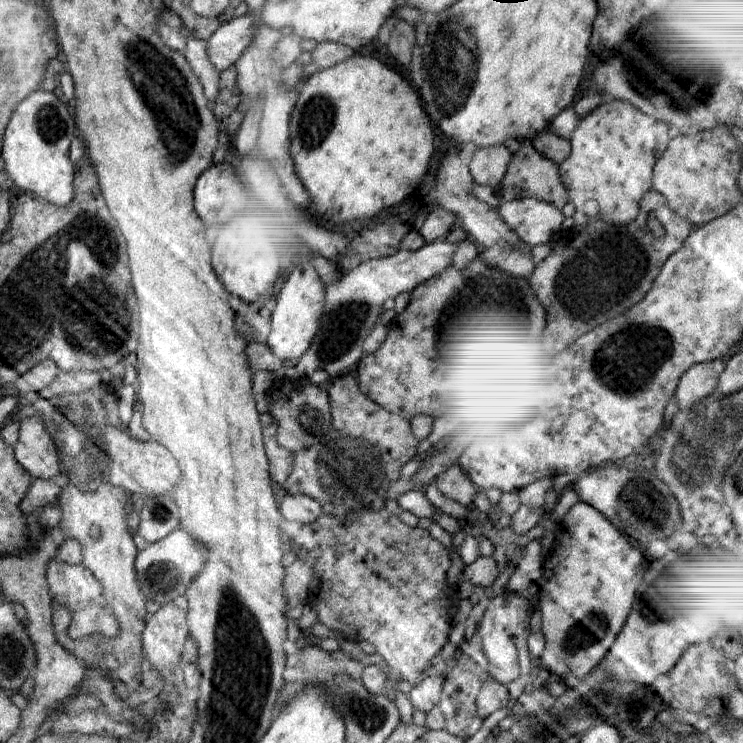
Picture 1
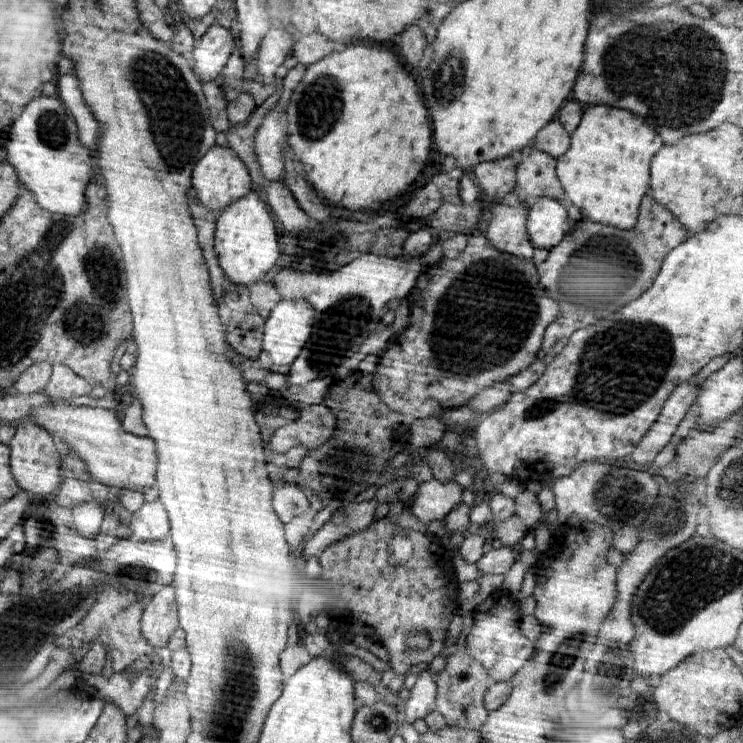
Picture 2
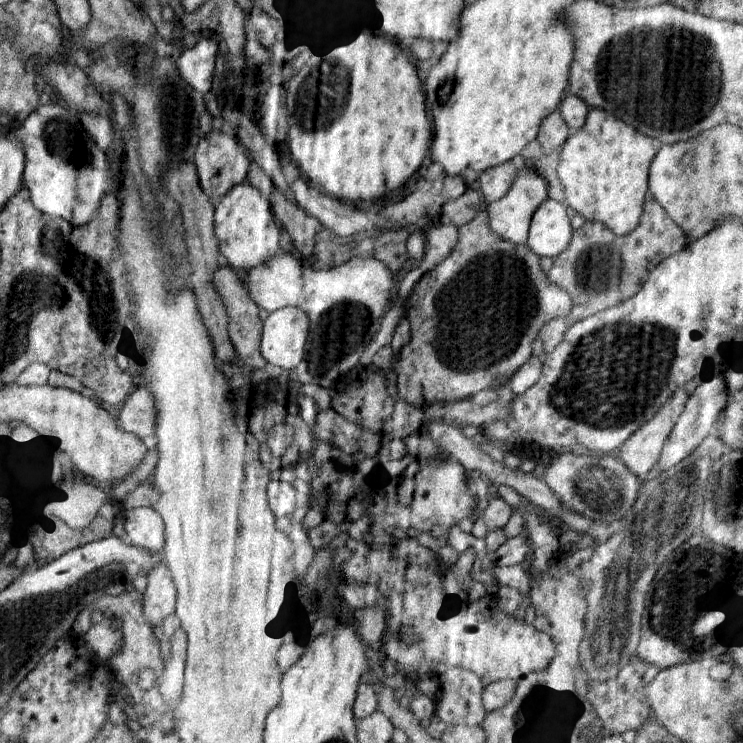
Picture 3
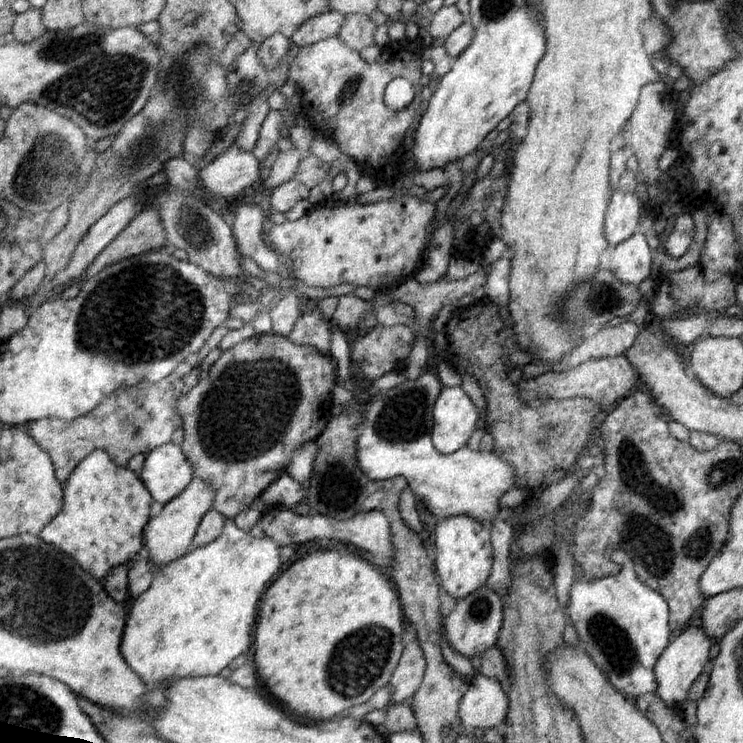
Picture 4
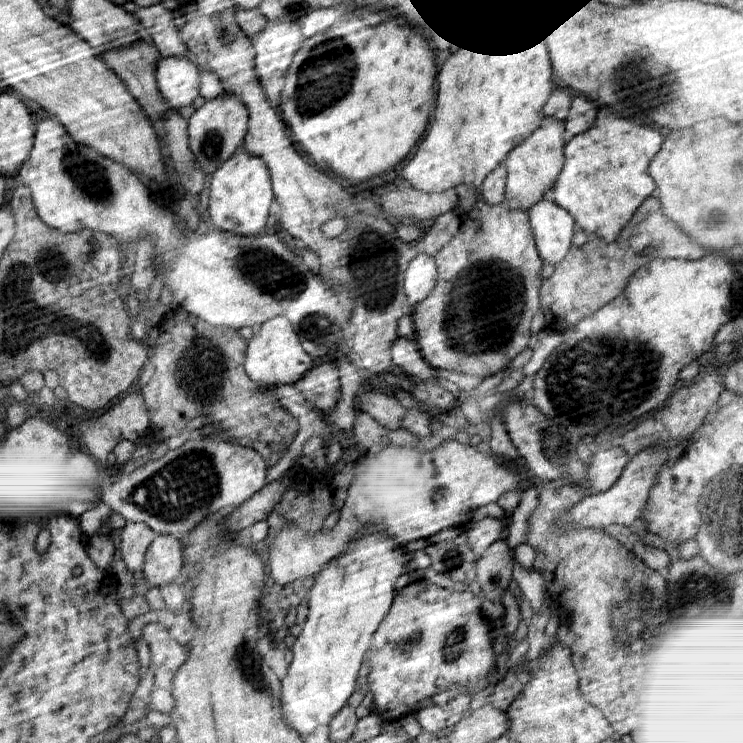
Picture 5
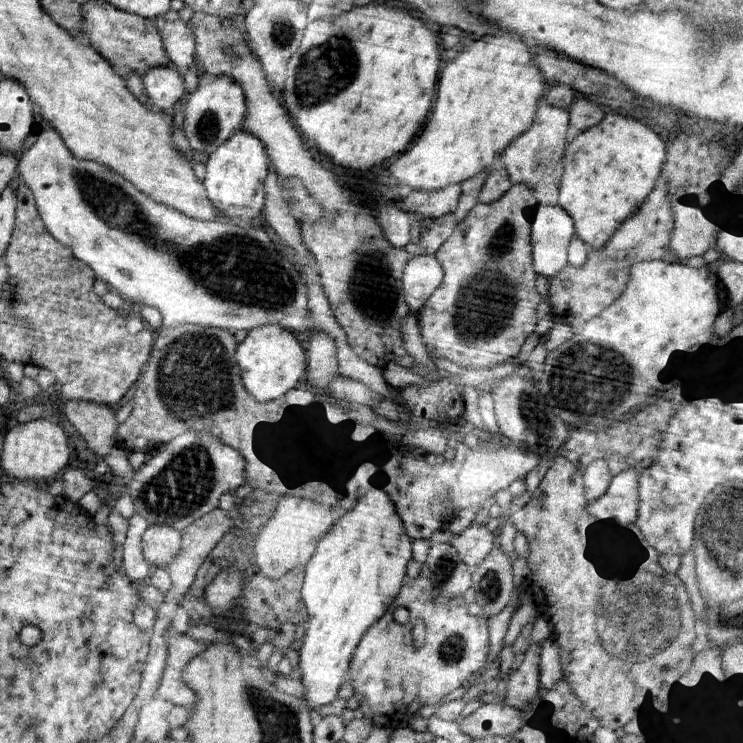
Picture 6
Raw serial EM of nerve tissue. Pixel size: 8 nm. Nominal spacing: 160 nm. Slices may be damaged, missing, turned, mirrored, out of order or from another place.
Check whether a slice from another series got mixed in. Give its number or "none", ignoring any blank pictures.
none

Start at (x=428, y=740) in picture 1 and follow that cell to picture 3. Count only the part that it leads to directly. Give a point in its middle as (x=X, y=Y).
(x=466, y=742)

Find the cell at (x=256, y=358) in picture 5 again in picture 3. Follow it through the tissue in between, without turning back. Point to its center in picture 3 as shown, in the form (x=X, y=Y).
(x=284, y=334)

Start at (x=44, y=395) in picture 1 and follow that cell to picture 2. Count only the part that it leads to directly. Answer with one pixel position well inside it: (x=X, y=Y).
(x=64, y=384)

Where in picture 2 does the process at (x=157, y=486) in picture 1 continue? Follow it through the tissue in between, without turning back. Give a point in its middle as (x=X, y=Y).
(x=118, y=459)

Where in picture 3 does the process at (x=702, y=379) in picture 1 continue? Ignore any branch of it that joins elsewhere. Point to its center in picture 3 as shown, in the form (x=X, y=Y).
(x=641, y=454)

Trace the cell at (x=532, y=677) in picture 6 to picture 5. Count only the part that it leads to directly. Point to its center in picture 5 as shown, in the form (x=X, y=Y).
(x=507, y=688)

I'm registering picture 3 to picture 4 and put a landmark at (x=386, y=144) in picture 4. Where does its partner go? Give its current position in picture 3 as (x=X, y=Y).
(x=406, y=597)

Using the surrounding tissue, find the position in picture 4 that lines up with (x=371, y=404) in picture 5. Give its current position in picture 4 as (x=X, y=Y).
(x=379, y=340)

